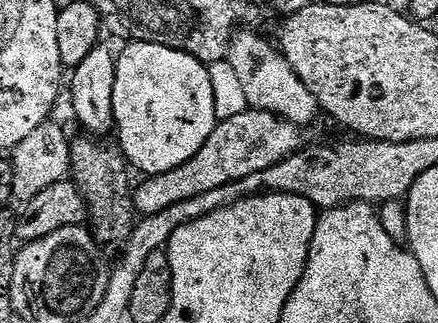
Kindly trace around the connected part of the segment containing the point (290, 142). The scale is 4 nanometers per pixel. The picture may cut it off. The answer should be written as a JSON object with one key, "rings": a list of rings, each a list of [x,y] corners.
{"rings":[[[247,108],[232,119],[219,121],[217,127],[208,135],[208,143],[180,167],[167,173],[155,173],[147,176],[142,186],[132,193],[132,204],[142,217],[156,215],[156,211],[165,211],[175,203],[184,203],[184,199],[196,199],[207,191],[216,191],[233,181],[248,179],[260,171],[268,171],[276,163],[303,148],[303,130],[274,113]]]}

